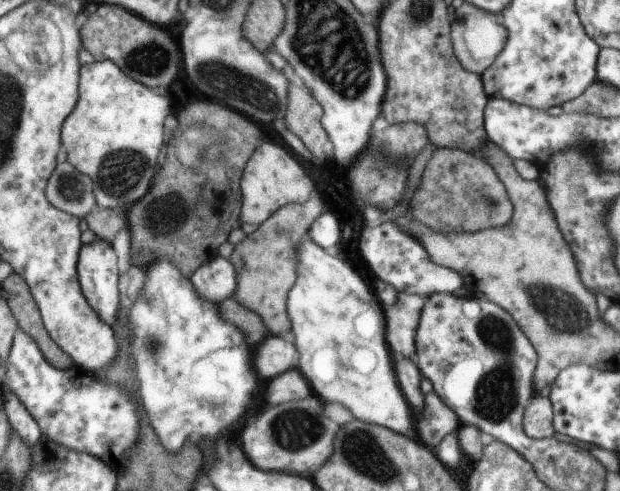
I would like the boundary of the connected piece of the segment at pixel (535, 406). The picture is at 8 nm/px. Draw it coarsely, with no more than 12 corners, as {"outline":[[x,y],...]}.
{"outline":[[534,394],[523,413],[523,432],[539,442],[554,431],[550,397]]}

